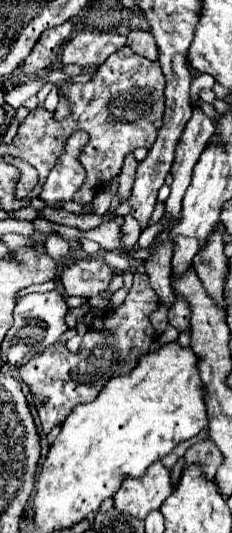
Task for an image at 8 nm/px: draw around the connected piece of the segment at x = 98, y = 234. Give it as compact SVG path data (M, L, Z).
M107 220L101 226L85 232L85 238L97 242L101 250L119 250L121 248L121 228L115 220Z

